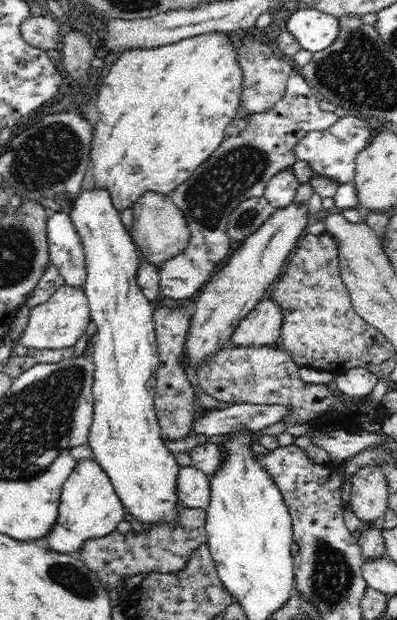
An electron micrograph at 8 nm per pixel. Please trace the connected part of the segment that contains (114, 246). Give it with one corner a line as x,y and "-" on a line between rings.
95,185
94,188
84,188
78,192
78,196
75,197
74,204
71,205
70,220
74,223
82,246
84,247
84,258
86,263
86,280
84,291
87,296
88,303
90,306
90,312
92,312
91,321
96,324
96,333
91,338
93,346
89,346
89,357
93,361
95,368
92,373
93,380
93,423
89,432
88,444
92,448
94,453
93,458
99,463
104,469
104,472
109,476
110,482
113,484
114,490
117,492
118,498
122,501
125,510
132,514
135,525
145,526
146,524
156,524
158,520
174,520
174,512
178,512
176,504
178,504
178,495
176,495
176,480
178,480
178,470
181,466
178,465
173,452
170,452
166,448
163,436
160,435
160,425
158,425
158,419
156,418
155,409
155,392
156,392
156,380
157,371
160,366
159,362
159,351
157,350
157,341
155,336
155,325
153,324
154,308
150,301
144,296
141,288
137,283
137,268
141,263
140,253
135,244
132,244
132,236
128,236
128,231
124,230
122,226
121,213
114,208
113,201
109,195
108,188
101,188

